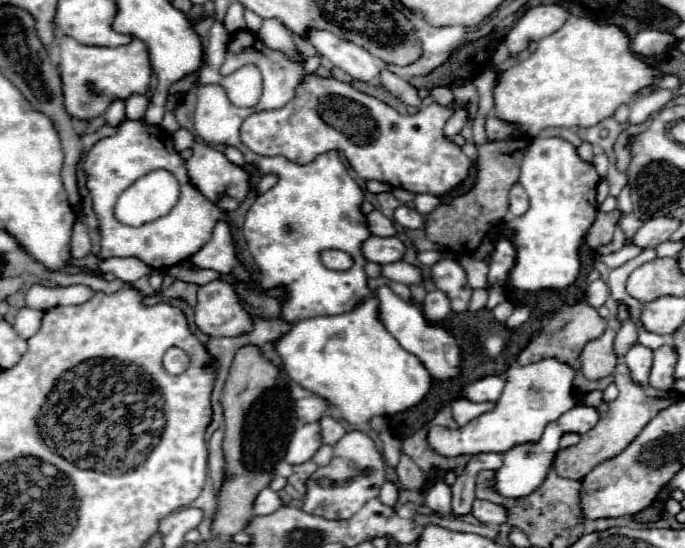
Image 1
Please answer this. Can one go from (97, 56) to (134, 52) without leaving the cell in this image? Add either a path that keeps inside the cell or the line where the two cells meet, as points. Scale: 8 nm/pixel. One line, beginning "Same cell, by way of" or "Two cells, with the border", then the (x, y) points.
Same cell, by way of (115, 53)

